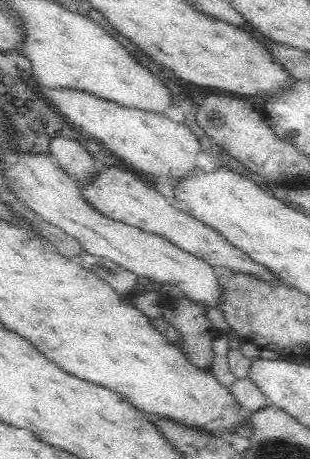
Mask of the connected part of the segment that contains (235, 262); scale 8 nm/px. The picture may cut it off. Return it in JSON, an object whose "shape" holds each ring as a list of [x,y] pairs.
{"shape":[[[105,168],[98,176],[98,181],[85,186],[83,191],[87,195],[88,201],[92,202],[97,210],[111,218],[119,218],[132,223],[133,226],[140,227],[141,230],[165,235],[167,239],[179,245],[183,250],[192,251],[193,254],[199,255],[200,258],[205,259],[213,266],[229,268],[237,275],[253,277],[263,283],[277,283],[277,285],[291,287],[268,266],[251,259],[244,250],[229,243],[229,240],[225,239],[225,235],[215,226],[209,226],[209,223],[203,222],[199,217],[167,202],[163,194],[133,174],[132,169],[129,172],[123,172],[116,168]]]}

